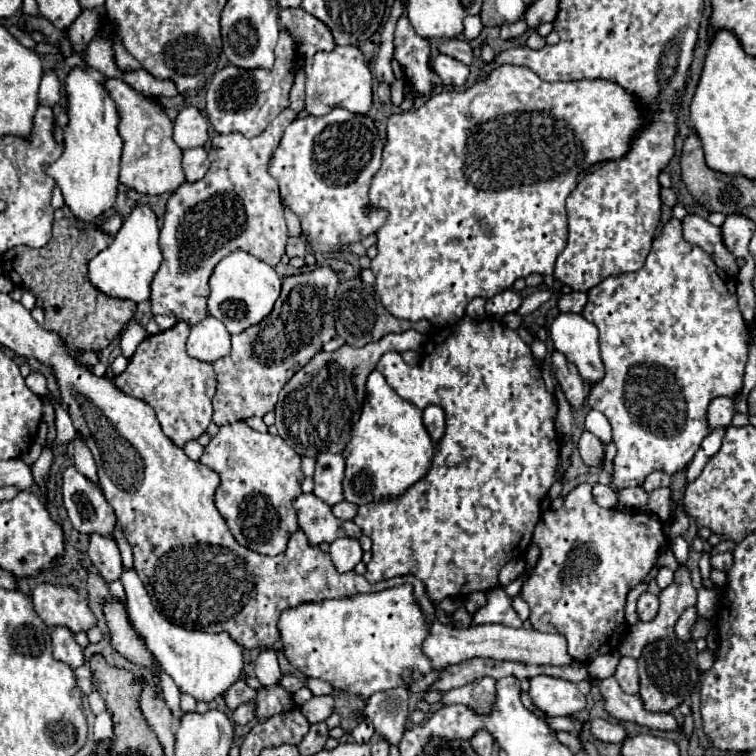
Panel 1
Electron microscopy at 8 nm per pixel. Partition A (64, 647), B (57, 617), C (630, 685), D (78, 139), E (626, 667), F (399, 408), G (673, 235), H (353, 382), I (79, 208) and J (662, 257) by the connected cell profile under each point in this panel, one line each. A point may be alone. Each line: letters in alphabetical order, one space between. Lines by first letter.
A
B
C E
D I
F
G J
H

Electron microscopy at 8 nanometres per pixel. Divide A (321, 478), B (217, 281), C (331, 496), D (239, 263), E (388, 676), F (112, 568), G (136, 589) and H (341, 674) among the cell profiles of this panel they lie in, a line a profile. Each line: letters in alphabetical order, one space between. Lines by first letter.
A C
B D
E H
F
G

